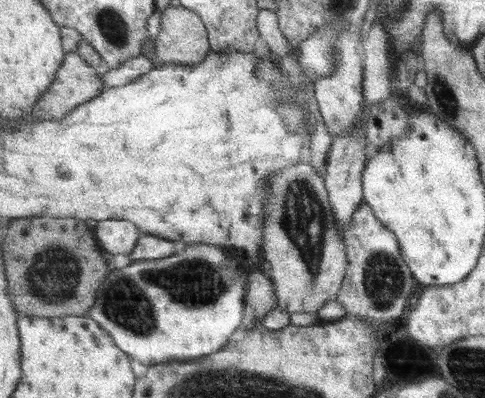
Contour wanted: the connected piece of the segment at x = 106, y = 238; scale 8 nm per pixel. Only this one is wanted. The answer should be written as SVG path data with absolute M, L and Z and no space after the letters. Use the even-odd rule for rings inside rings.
M119 218L100 221L93 229L104 250L112 255L130 255L142 236L138 225Z

